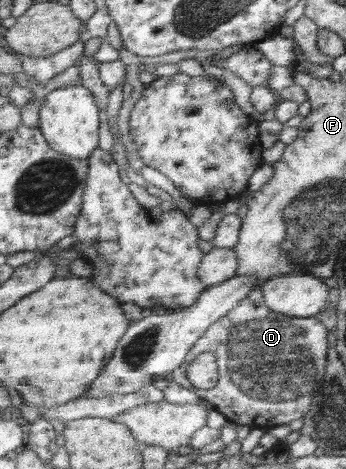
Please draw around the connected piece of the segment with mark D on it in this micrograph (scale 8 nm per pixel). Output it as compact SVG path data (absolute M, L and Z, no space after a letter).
M256 288L243 300L238 303L238 306L231 310L226 316L223 316L221 320L215 322L205 333L205 337L200 338L196 345L190 353L186 357L184 361L184 368L182 370L182 366L178 368L178 370L174 370L174 380L184 386L184 388L192 388L193 384L187 375L187 368L190 366L190 363L196 358L196 356L200 356L200 354L204 354L204 352L210 352L210 354L214 354L217 358L217 365L219 366L219 382L210 390L204 390L197 388L197 394L206 401L210 402L211 405L218 409L224 416L226 416L228 422L232 425L238 424L247 424L250 428L260 428L263 430L268 430L270 428L274 428L274 426L278 426L279 424L290 424L292 420L300 420L300 418L305 418L305 416L310 412L311 406L313 404L313 400L316 397L316 394L322 388L322 385L325 383L324 374L326 374L326 356L328 356L328 333L329 330L321 323L321 320L318 317L290 317L288 315L279 313L278 311L273 311L265 301L265 294L261 288Z

